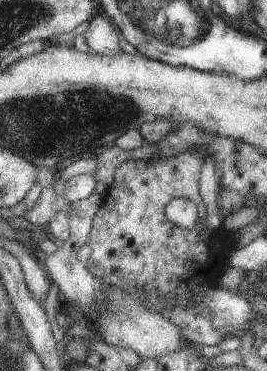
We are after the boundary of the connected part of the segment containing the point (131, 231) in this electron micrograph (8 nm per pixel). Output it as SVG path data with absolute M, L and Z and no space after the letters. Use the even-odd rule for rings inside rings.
M197 151L154 161L138 158L122 162L93 217L86 238L92 255L85 264L89 272L111 285L143 290L139 300L177 325L183 338L200 348L219 345L232 334L231 327L213 326L210 310L198 303L198 293L203 286L221 288L218 277L227 265L223 254L234 248L230 243L234 232L222 228L210 239L201 236L207 218L199 193L199 174L204 162ZM174 197L185 197L196 204L198 217L191 229L183 229L165 217L165 206Z

